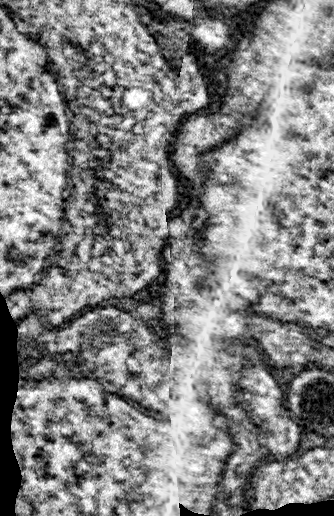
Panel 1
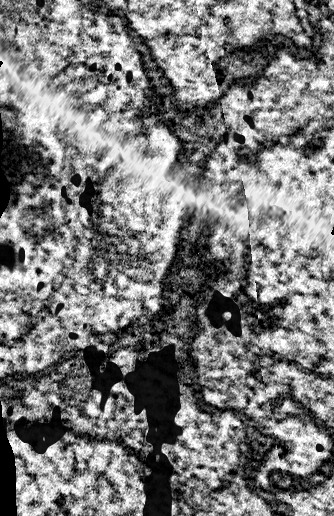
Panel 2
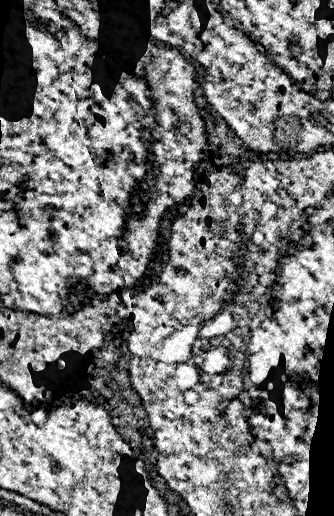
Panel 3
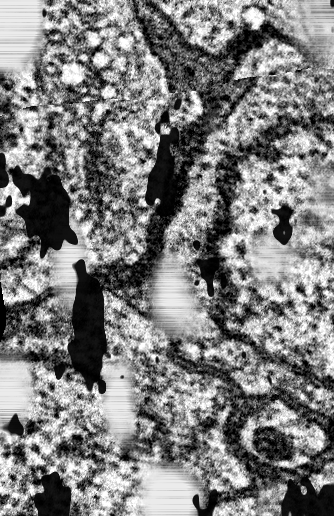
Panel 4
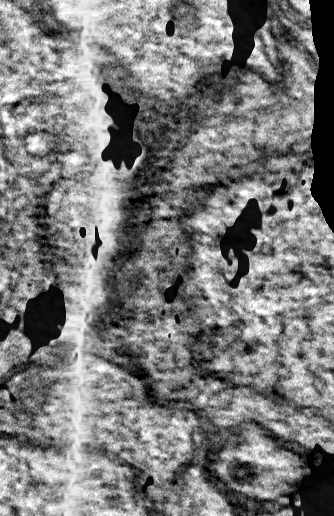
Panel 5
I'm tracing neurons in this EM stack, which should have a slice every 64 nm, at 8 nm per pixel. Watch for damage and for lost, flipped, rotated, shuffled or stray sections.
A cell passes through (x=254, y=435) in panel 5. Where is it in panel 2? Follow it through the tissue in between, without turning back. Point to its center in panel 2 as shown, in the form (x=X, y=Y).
(x=287, y=439)

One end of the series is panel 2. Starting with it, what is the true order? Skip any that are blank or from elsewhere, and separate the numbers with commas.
2, 5, 4, 3, 1

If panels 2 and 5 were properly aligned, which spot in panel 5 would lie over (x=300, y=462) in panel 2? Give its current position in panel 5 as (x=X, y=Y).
(x=263, y=483)

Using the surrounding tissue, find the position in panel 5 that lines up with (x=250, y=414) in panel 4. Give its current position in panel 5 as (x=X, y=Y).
(x=227, y=450)

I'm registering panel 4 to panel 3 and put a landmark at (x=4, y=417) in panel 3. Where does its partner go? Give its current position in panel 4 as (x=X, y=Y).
(x=286, y=11)

